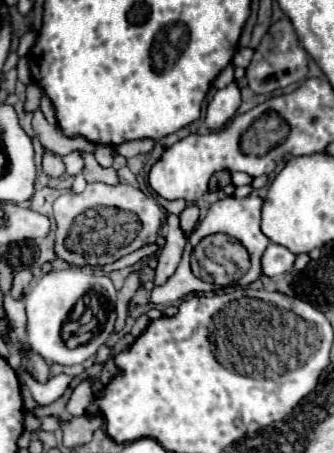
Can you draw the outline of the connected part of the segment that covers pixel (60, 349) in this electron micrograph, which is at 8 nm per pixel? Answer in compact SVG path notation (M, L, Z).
M61 269L61 271L51 271L47 275L43 275L37 285L33 285L33 289L25 295L25 305L27 305L27 339L31 343L31 347L47 361L47 363L59 363L59 365L75 365L75 363L83 363L87 361L91 355L95 355L99 345L83 345L83 347L75 347L69 349L59 331L63 325L63 319L67 319L67 315L71 313L71 307L75 307L75 303L85 295L85 293L99 293L107 299L107 303L115 303L117 301L117 291L111 283L109 277L97 277L91 275L87 271L81 269Z

